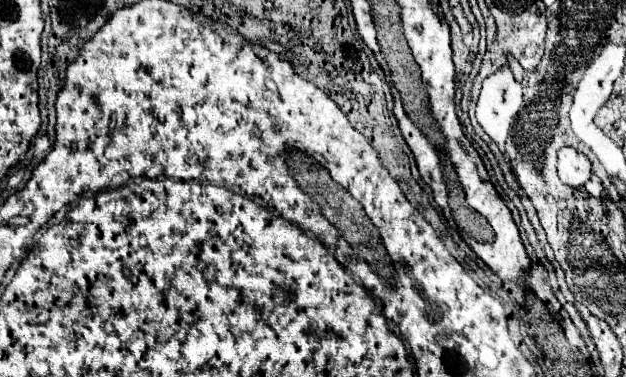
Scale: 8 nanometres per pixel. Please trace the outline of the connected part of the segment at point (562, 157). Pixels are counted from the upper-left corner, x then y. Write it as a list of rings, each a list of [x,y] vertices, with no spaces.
[[[562,147],[558,151],[558,175],[566,185],[582,187],[590,179],[590,159],[572,147]]]

